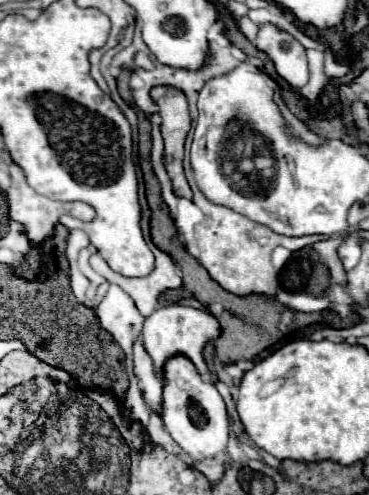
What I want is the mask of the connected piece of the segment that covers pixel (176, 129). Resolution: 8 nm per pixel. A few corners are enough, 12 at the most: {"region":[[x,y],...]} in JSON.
{"region":[[151,89],[157,103],[163,163],[177,197],[191,199],[183,145],[191,127],[185,93]]}

